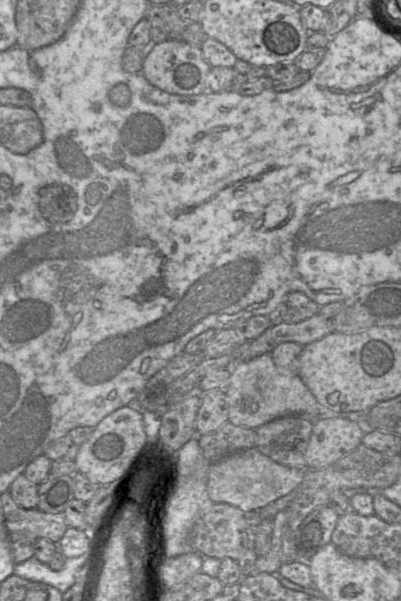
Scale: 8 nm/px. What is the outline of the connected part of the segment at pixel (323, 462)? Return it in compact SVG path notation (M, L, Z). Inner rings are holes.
M343 416L320 419L315 421L313 424L310 440L305 452L305 461L306 461L307 468L321 468L327 466L339 460L349 452L353 451L360 444L362 444L362 438L366 430L377 430L377 429L366 429L360 423L347 419Z

